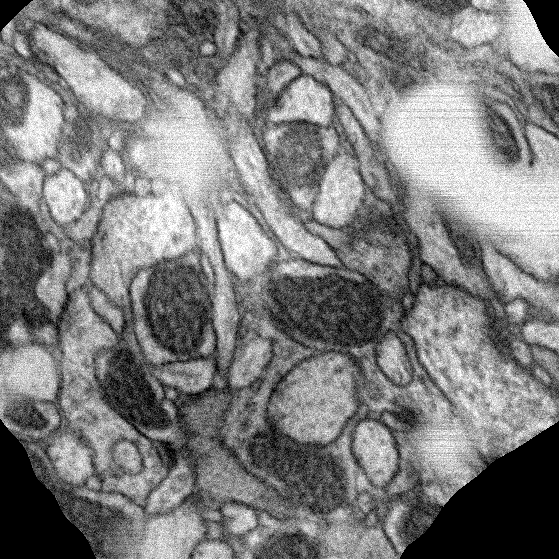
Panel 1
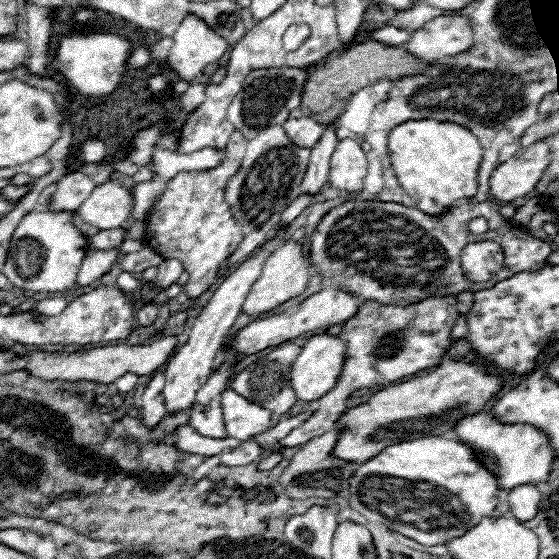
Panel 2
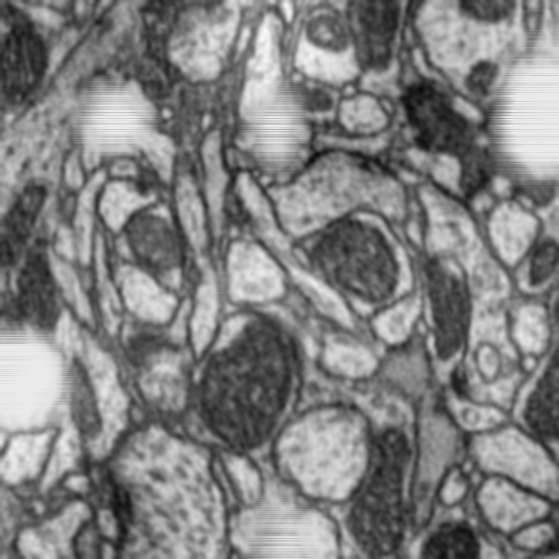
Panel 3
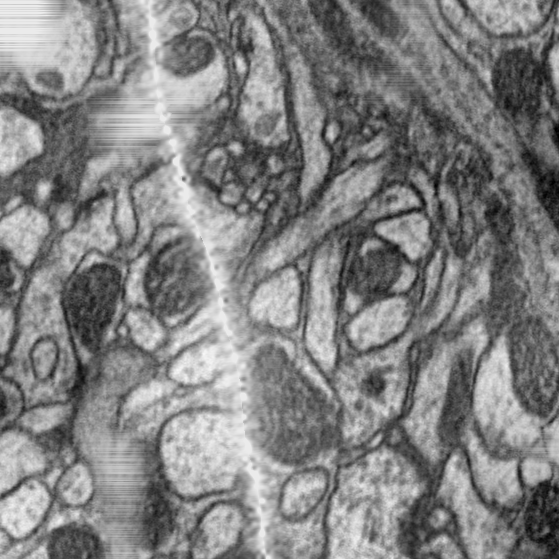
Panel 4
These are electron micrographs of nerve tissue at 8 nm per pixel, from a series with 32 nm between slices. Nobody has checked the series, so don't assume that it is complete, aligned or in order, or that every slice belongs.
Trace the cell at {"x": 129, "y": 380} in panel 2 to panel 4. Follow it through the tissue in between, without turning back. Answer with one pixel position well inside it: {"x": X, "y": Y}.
{"x": 332, "y": 131}

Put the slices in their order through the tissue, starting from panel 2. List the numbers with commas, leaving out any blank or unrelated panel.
2, 4, 1, 3

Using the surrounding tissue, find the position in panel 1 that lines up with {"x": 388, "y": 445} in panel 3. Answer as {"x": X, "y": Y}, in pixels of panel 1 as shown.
{"x": 266, "y": 441}

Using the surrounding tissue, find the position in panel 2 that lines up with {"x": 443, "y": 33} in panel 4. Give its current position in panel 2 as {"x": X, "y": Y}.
{"x": 48, "y": 523}

